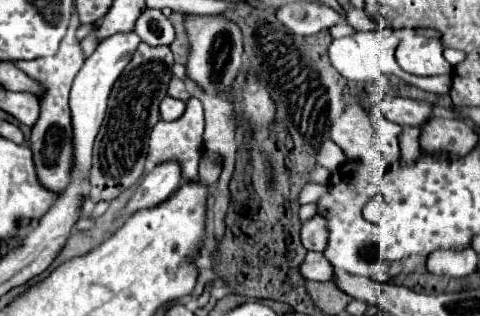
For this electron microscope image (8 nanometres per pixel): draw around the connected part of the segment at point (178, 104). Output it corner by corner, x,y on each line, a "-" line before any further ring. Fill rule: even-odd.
164,97
160,103
160,119
162,121
174,121
184,113
186,103
180,99
172,99
172,97

